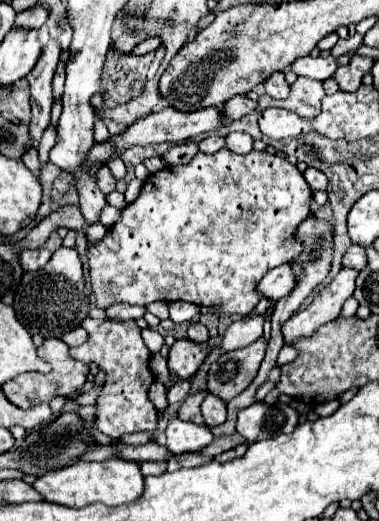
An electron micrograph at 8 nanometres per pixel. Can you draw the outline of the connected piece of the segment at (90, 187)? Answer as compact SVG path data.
M93 175L93 179L85 179L85 183L81 183L81 187L77 187L77 191L79 191L79 207L81 207L85 221L91 225L99 223L99 215L101 215L103 207L107 205L107 197L97 189L95 175Z

